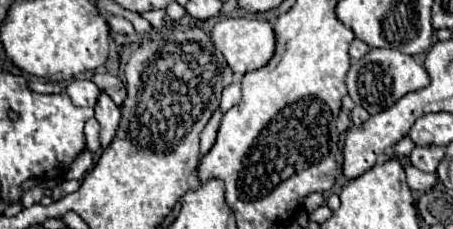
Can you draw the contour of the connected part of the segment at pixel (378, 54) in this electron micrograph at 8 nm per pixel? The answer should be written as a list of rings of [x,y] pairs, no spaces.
[[[370,49],[362,59],[352,63],[346,77],[348,95],[356,105],[362,105],[370,115],[392,107],[400,97],[404,97],[410,91],[418,91],[428,83],[430,79],[426,75],[426,69],[418,63],[416,57],[390,49]]]

